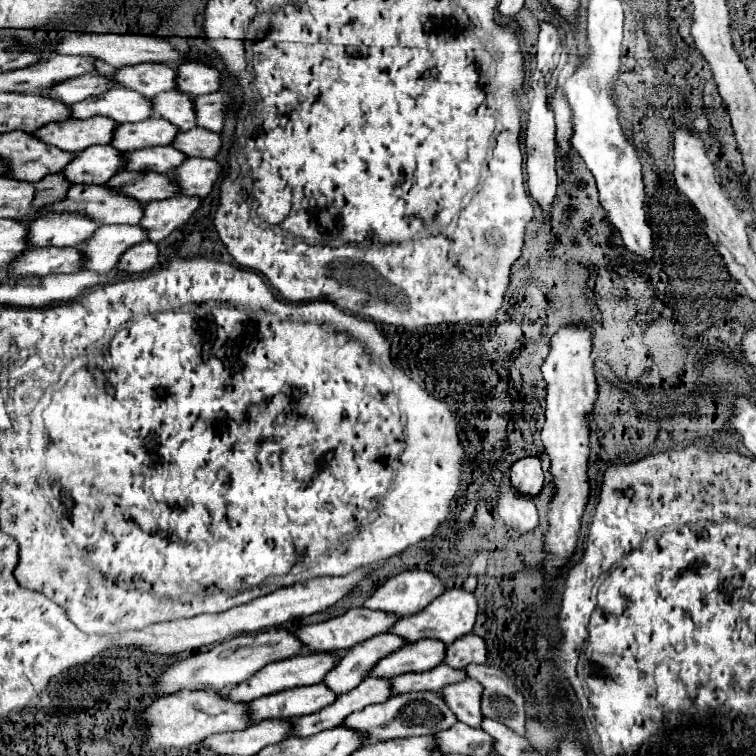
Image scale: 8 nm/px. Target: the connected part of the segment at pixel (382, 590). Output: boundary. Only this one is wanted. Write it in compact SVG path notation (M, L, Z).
M406 570L386 580L368 600L366 608L410 616L424 610L436 596L446 592L444 582L430 570Z

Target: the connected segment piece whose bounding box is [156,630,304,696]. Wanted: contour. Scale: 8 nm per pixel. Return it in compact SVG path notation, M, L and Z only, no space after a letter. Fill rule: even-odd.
M268 630L268 632L258 632L258 634L246 634L246 636L236 636L230 640L224 640L216 644L212 650L194 654L186 660L180 660L172 664L160 678L158 678L158 696L166 696L172 692L178 692L182 688L212 688L212 690L226 690L228 686L236 686L250 676L254 676L258 670L262 670L266 664L272 664L276 660L286 660L290 656L300 654L304 644L296 640L296 636L288 630Z

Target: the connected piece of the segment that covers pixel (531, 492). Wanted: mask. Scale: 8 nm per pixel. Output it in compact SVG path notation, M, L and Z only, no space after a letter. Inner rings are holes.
M524 456L510 468L512 486L524 496L536 496L544 486L544 472L538 456Z

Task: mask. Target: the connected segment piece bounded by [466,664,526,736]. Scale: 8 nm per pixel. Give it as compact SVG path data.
M468 664L466 674L484 686L482 712L486 718L506 724L516 734L526 734L524 696L502 670L488 664Z

